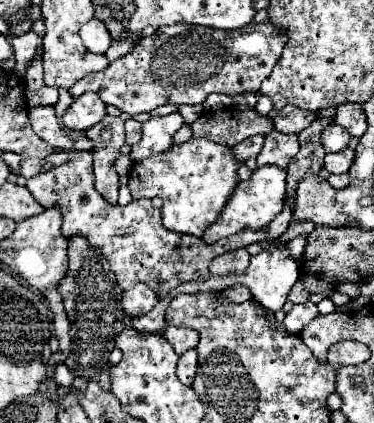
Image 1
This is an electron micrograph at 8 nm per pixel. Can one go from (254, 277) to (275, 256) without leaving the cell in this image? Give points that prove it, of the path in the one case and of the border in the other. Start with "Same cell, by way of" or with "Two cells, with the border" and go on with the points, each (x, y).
Same cell, by way of (269, 273)

